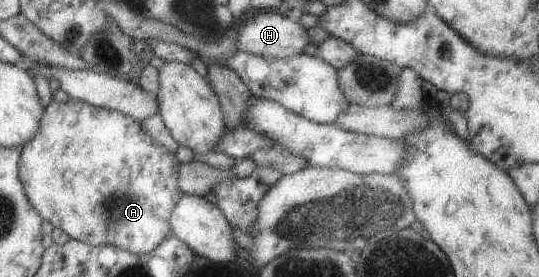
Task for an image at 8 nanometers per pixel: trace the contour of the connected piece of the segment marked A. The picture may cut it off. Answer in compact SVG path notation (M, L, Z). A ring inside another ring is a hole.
M68 97L64 101L51 100L45 107L43 116L39 118L37 134L22 146L19 156L18 175L24 196L39 213L40 218L47 220L53 229L62 230L69 239L78 240L91 246L114 246L139 256L139 254L151 254L151 250L155 250L167 236L173 236L171 226L169 226L169 216L171 216L173 206L175 206L177 200L183 196L183 193L177 187L177 174L175 174L177 166L179 166L179 162L175 158L175 151L168 152L161 144L153 140L149 133L147 134L141 128L139 121L119 111L93 106L87 104L87 102Z

